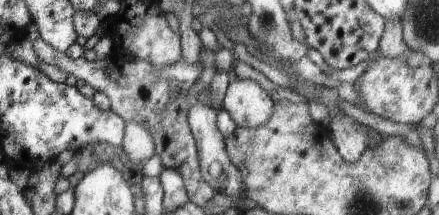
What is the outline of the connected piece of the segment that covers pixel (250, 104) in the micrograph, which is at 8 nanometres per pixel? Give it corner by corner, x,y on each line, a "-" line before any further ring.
236,78
228,85
223,98
224,110
238,128
258,128
274,112
272,97
253,80

